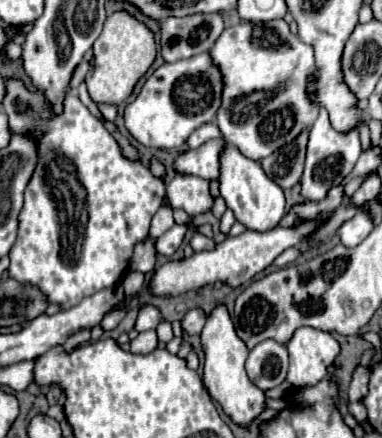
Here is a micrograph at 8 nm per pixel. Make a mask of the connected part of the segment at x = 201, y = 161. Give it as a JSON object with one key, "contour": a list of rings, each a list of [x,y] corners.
{"contour":[[[214,138],[204,142],[196,150],[186,150],[182,156],[176,158],[176,172],[194,174],[204,180],[216,180],[220,176],[220,154],[226,148],[222,138]]]}

